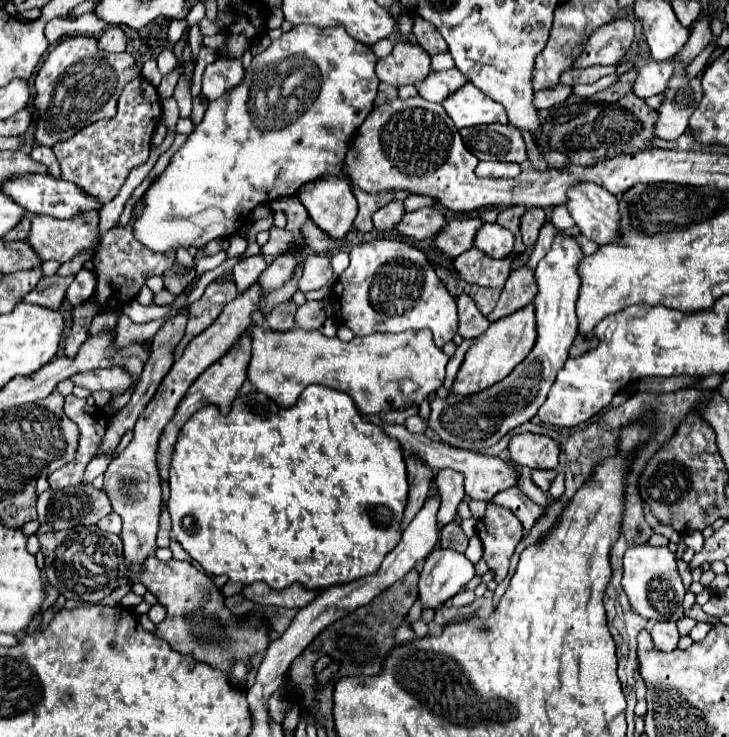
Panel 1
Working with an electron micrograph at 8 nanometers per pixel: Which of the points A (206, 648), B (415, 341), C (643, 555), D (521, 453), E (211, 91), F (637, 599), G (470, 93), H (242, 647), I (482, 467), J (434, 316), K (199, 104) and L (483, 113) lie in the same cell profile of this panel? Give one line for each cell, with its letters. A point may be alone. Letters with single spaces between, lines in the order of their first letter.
A H
B
C F
D
E
G L
I
J
K

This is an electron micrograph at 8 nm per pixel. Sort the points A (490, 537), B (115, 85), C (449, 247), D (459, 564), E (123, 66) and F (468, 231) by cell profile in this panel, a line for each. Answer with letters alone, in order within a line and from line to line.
A
B E
C F
D

